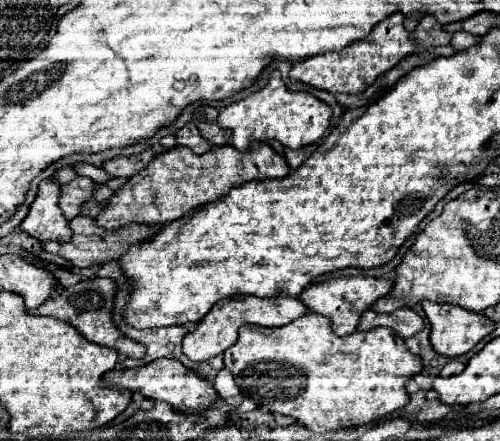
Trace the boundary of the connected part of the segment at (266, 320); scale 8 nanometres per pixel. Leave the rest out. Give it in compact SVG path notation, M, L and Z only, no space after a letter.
M254 295L228 297L218 301L214 309L210 309L210 313L198 323L198 327L184 337L182 353L194 363L202 363L214 355L224 353L228 347L232 347L238 339L238 329L246 323L260 325L260 327L282 327L306 313L308 313L308 307L298 297L288 297L288 295L278 295L272 299L260 299Z

